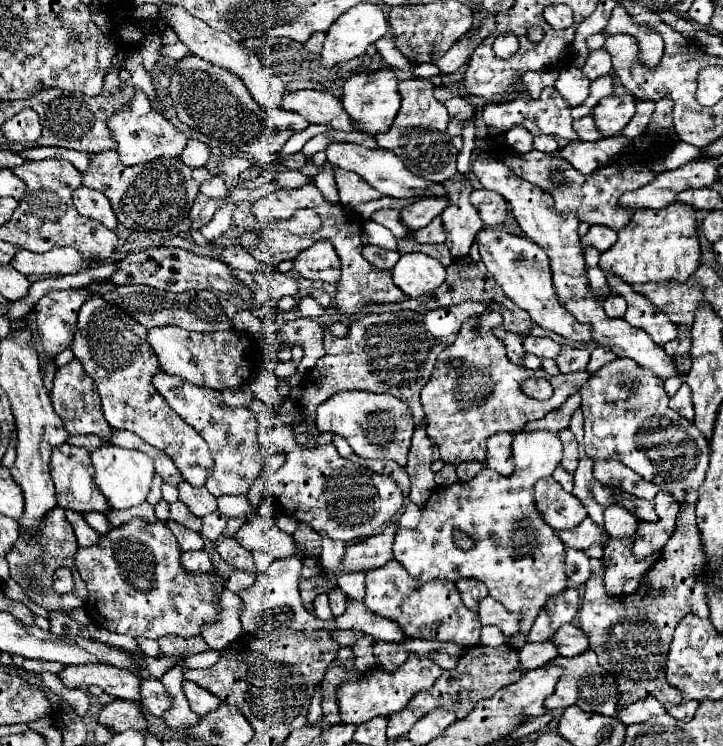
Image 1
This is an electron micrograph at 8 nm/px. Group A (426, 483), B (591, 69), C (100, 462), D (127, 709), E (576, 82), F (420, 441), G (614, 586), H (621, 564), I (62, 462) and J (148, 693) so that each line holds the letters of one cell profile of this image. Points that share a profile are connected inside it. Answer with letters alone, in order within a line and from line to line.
A F
B
C
D
E
G H
I
J

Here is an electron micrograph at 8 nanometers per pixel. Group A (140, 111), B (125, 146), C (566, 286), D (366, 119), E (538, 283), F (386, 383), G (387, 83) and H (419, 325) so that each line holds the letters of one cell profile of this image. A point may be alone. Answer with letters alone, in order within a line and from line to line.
A B
C
D G
E
F H

